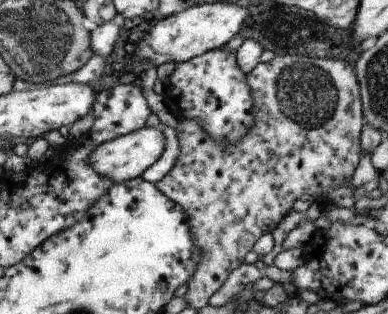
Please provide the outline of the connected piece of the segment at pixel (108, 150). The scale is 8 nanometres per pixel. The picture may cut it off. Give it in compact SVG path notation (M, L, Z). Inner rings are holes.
M142 126L134 132L103 142L94 147L89 154L91 167L101 176L109 178L113 185L131 181L161 157L164 148L164 137L161 127Z

